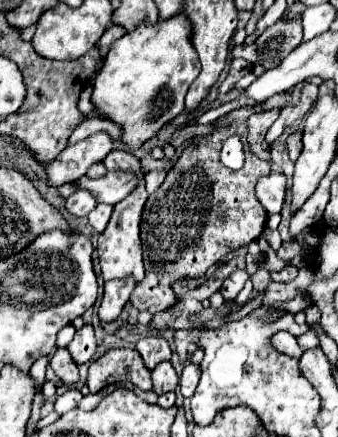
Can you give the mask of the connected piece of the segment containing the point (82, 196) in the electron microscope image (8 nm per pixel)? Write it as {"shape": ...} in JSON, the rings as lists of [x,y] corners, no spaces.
{"shape":[[[76,190],[68,200],[66,200],[66,210],[74,216],[86,216],[92,208],[96,206],[96,200],[90,192],[86,190]]]}

